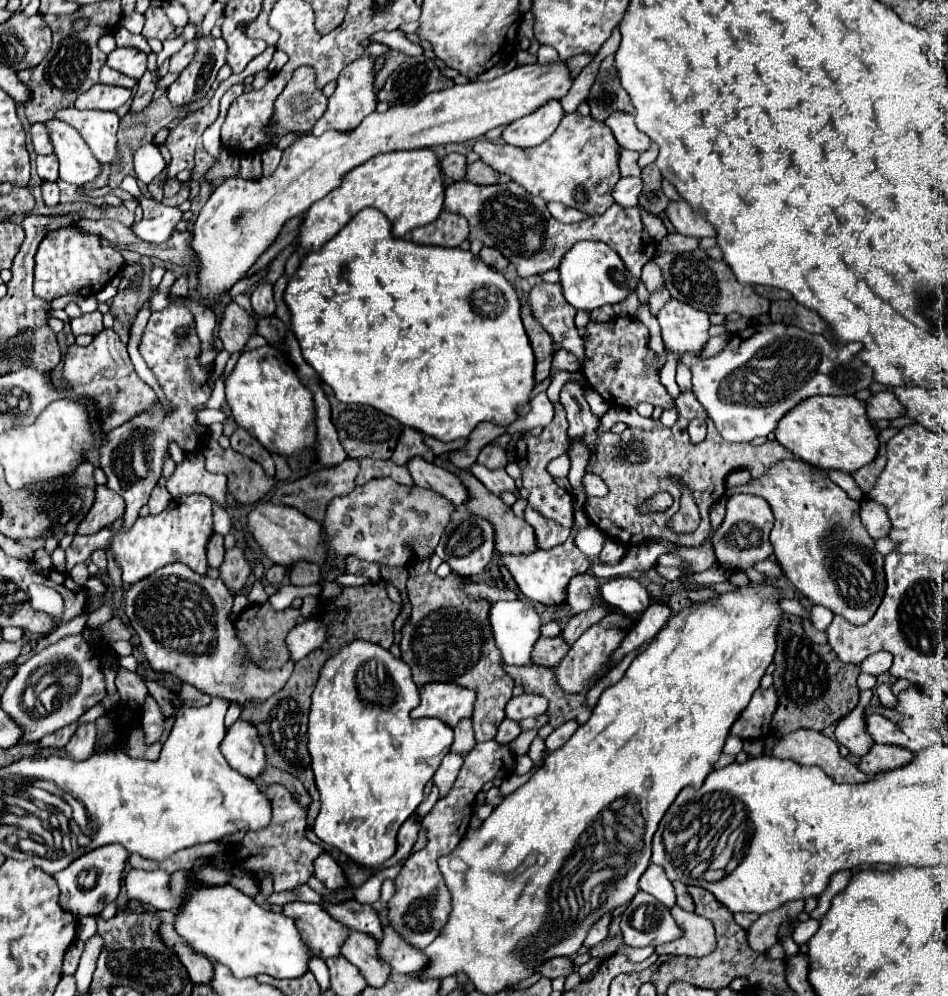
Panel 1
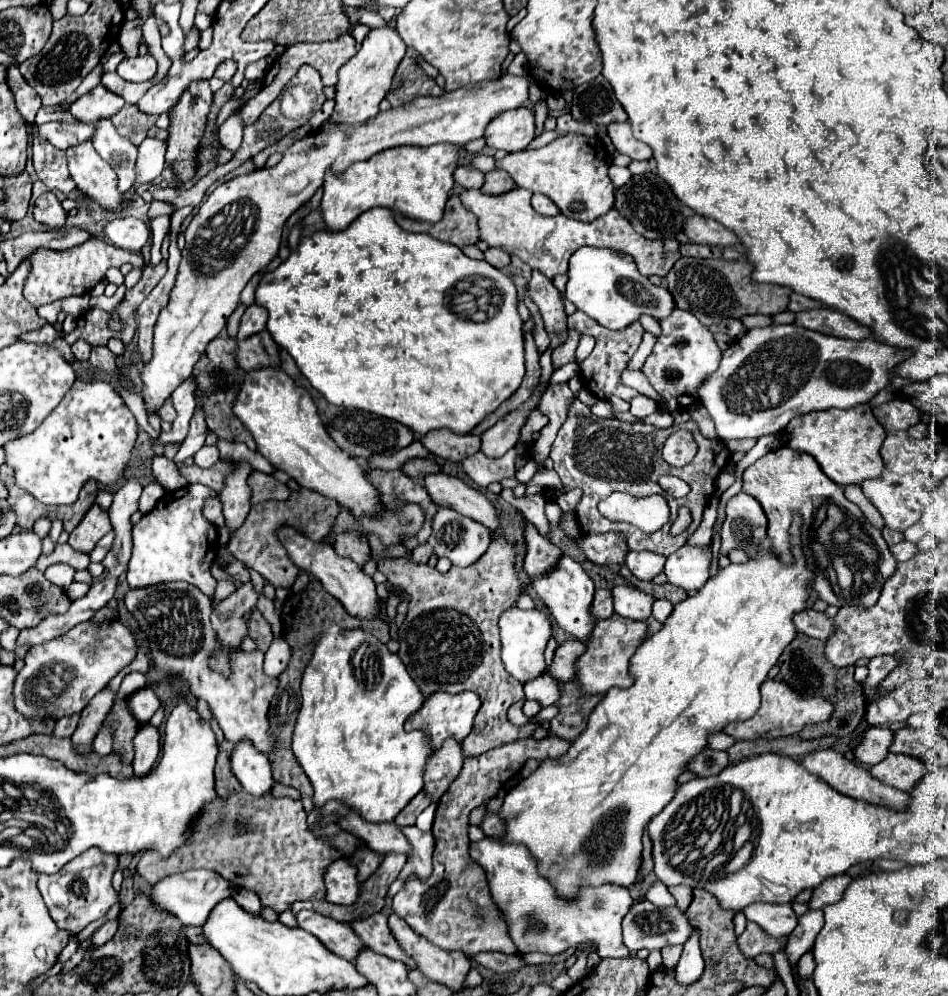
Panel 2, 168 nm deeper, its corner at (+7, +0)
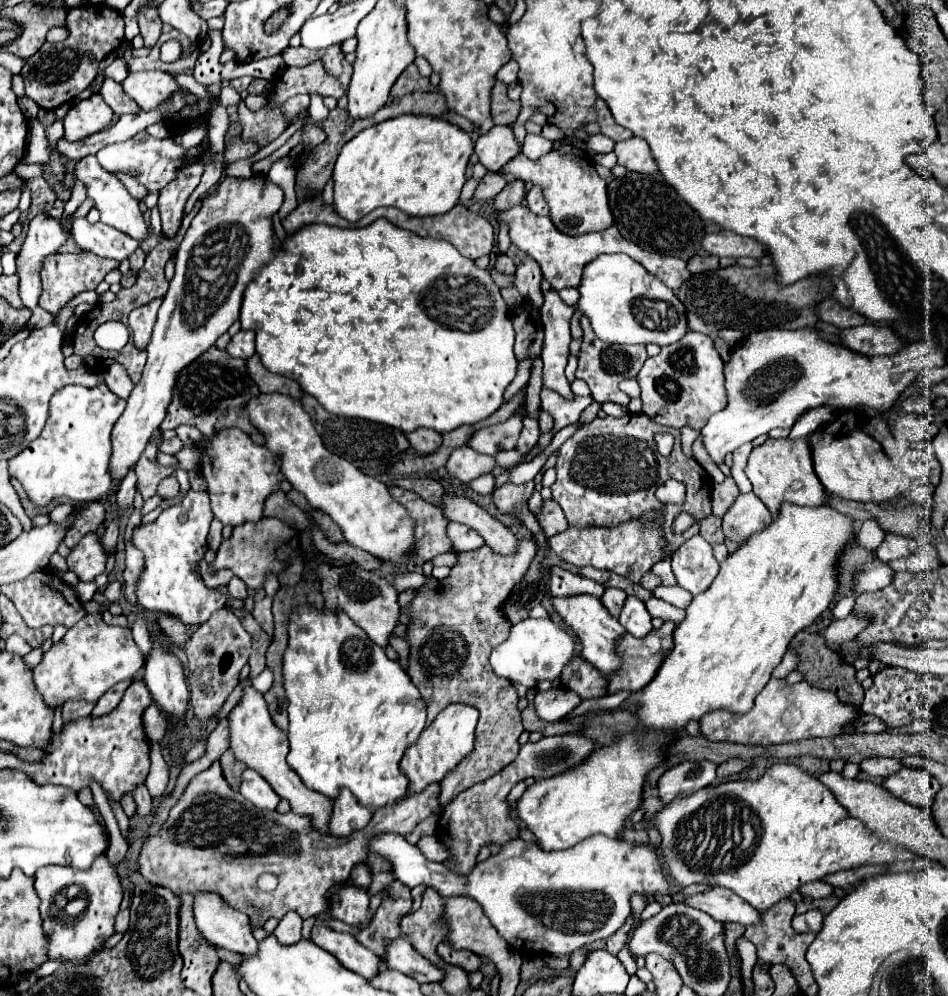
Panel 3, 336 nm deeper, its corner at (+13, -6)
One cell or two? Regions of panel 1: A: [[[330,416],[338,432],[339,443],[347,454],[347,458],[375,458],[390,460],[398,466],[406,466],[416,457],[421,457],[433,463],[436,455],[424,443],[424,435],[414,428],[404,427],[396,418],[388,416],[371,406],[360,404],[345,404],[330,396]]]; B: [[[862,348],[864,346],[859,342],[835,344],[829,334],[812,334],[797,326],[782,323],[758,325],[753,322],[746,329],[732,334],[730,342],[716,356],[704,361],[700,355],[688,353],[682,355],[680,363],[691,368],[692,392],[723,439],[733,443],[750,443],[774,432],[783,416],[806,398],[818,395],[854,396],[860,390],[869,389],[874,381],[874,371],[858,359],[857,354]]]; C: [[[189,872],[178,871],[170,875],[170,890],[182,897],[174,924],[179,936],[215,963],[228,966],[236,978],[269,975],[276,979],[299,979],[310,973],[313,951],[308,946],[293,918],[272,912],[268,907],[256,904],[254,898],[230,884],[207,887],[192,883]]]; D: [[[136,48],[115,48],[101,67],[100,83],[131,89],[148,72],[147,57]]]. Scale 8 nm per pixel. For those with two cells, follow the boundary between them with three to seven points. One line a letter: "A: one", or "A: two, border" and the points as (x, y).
A: two, border (403, 426), (393, 448), (391, 458)
B: one
C: one
D: two, border (105, 65), (117, 69), (137, 81)

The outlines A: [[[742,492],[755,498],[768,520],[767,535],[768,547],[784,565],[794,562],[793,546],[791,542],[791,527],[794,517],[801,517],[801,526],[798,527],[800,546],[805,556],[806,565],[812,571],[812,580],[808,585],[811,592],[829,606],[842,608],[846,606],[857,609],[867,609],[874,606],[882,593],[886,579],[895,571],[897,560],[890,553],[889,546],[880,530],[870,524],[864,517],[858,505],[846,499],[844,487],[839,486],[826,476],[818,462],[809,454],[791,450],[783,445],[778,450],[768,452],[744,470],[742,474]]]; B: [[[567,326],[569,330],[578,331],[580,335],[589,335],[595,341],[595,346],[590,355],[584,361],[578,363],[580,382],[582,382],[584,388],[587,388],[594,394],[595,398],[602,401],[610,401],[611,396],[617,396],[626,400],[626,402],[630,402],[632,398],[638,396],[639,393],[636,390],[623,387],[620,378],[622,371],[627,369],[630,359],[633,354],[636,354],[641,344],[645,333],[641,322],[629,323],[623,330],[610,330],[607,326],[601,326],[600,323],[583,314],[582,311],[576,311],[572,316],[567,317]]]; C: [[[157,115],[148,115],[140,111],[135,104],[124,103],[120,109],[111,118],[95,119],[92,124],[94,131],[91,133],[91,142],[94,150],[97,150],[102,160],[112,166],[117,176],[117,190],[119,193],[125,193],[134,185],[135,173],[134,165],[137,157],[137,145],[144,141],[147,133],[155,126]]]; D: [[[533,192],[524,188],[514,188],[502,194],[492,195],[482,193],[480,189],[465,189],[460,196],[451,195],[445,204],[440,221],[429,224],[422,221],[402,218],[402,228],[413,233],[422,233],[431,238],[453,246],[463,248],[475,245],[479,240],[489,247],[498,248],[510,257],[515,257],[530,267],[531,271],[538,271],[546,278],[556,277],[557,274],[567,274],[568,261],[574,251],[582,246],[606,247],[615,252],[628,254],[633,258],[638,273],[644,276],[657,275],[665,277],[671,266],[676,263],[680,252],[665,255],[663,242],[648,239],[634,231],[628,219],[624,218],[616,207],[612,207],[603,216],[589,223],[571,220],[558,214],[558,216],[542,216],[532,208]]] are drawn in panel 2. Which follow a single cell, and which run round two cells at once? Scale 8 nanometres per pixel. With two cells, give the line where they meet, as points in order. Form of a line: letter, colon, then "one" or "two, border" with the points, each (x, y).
A: one
B: one
C: two, border (111, 118), (113, 127), (136, 145)
D: two, border (458, 196), (458, 200), (476, 220), (479, 239)

